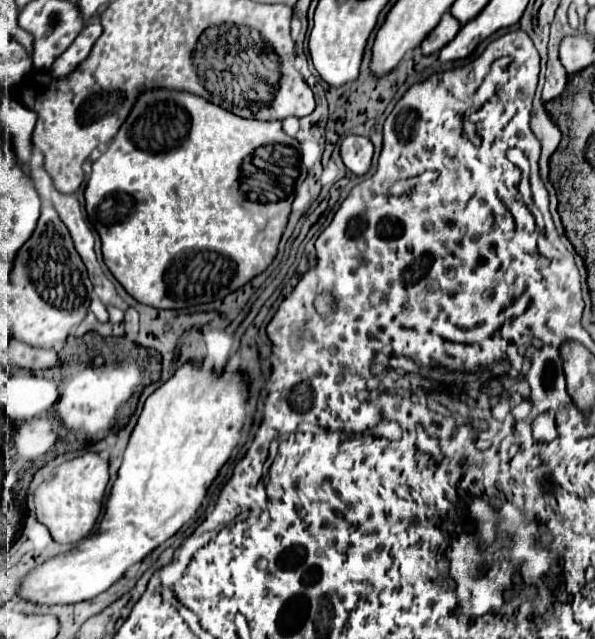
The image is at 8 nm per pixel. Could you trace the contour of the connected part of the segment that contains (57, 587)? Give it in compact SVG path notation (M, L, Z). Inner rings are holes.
M187 363L177 373L155 389L141 411L141 417L131 433L129 445L125 449L123 463L117 471L117 479L109 491L109 499L105 505L103 519L99 529L73 545L67 553L61 553L35 569L31 569L21 581L17 597L21 601L33 605L75 605L81 601L89 601L99 593L107 591L113 583L117 583L125 569L143 561L153 549L163 545L169 537L173 537L201 507L207 487L217 477L221 465L227 461L231 451L235 449L241 437L241 425L249 411L247 407L247 385L241 373L233 373L231 377L215 375L213 371L203 373L199 367Z

